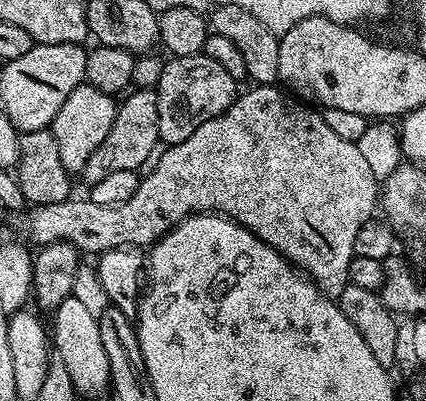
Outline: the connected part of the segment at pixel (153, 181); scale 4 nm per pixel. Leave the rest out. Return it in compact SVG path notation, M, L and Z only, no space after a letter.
M255 85L248 93L240 92L234 103L224 113L209 119L209 123L201 123L201 127L197 127L197 131L193 131L193 135L189 135L189 139L176 145L166 146L157 167L153 167L153 171L140 180L137 191L129 199L113 205L102 205L90 199L75 200L68 199L52 205L37 205L30 210L32 213L27 217L27 233L36 241L36 246L42 247L49 243L68 241L83 255L87 255L87 253L98 255L122 245L150 247L163 238L173 226L181 223L186 217L192 217L194 213L222 213L231 217L238 225L244 225L250 233L257 235L265 243L269 243L269 247L277 250L286 261L306 273L326 297L337 299L341 295L341 291L345 291L345 287L349 284L347 276L349 275L349 263L356 257L357 231L361 231L361 227L365 227L365 223L376 216L377 206L381 201L381 185L375 180L373 171L369 168L369 162L365 160L365 155L361 155L358 144L349 139L339 138L329 128L329 123L325 123L322 112L316 111L310 104L288 95L282 88L275 85Z

